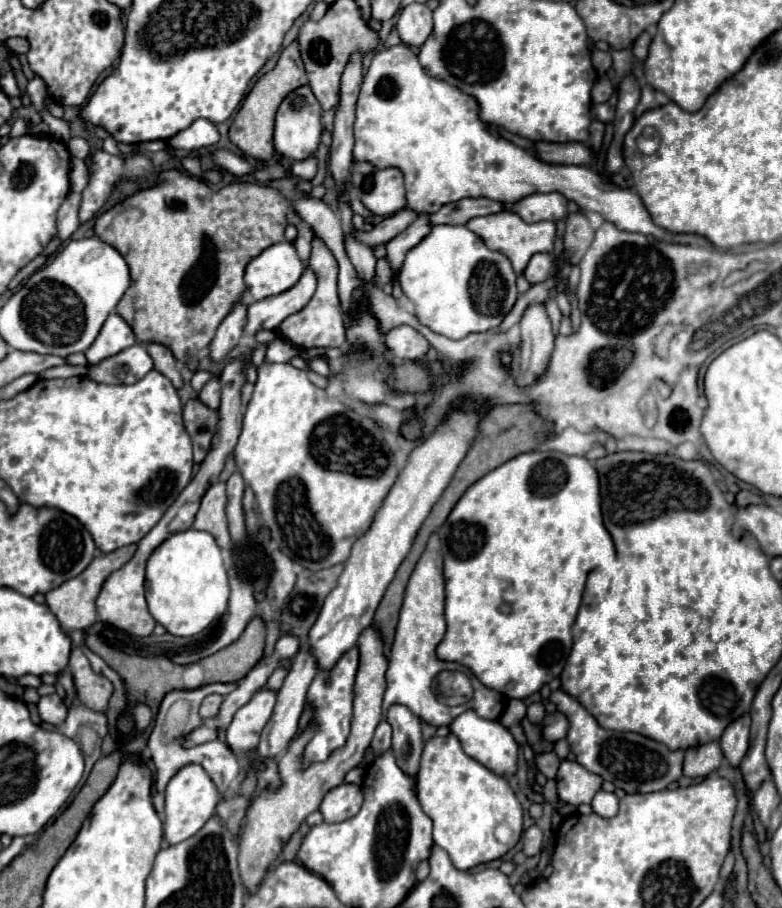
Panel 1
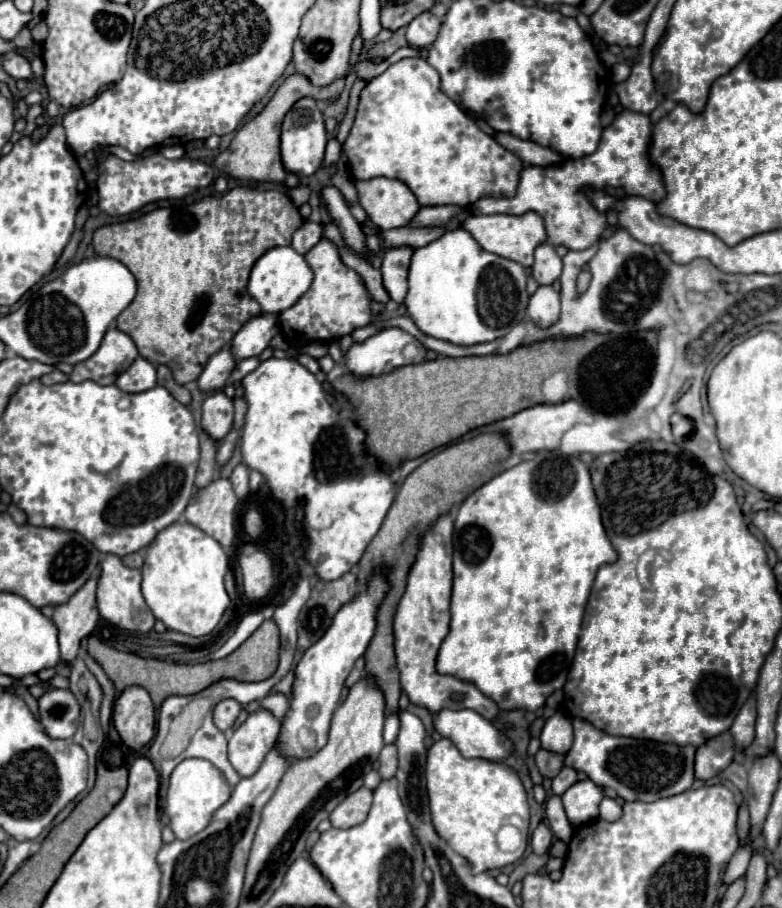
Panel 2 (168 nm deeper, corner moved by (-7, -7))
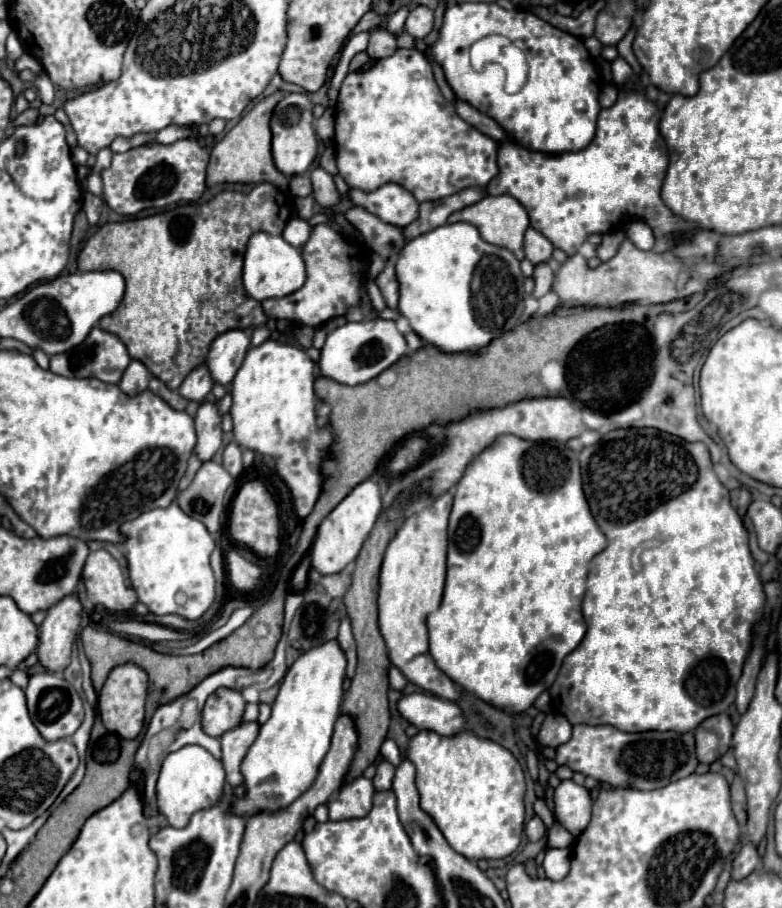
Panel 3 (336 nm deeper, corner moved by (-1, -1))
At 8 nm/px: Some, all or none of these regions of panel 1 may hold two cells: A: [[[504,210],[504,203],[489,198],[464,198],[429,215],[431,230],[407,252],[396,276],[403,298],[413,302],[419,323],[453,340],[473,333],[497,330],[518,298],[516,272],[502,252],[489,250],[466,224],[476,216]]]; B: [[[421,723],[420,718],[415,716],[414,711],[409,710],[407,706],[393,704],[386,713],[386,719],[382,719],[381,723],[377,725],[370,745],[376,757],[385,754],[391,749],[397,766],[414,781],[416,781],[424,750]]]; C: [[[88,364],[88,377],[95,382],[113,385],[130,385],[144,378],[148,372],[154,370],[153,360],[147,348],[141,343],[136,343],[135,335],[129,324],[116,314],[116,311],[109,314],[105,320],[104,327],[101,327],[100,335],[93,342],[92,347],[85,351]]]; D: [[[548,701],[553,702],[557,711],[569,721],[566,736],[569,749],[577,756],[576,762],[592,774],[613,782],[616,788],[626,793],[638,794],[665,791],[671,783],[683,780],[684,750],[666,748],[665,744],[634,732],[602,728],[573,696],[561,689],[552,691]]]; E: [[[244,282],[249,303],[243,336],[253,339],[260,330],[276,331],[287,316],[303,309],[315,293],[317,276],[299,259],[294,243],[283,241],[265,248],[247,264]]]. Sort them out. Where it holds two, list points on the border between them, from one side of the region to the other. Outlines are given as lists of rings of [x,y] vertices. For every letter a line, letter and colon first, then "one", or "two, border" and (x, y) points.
A: two, border (465, 225), (437, 224), (431, 226)
B: two, border (386, 719), (391, 728), (391, 748)
C: two, border (135, 343), (102, 359), (94, 365), (88, 366)
D: one
E: two, border (306, 267), (291, 287), (280, 293), (249, 302)

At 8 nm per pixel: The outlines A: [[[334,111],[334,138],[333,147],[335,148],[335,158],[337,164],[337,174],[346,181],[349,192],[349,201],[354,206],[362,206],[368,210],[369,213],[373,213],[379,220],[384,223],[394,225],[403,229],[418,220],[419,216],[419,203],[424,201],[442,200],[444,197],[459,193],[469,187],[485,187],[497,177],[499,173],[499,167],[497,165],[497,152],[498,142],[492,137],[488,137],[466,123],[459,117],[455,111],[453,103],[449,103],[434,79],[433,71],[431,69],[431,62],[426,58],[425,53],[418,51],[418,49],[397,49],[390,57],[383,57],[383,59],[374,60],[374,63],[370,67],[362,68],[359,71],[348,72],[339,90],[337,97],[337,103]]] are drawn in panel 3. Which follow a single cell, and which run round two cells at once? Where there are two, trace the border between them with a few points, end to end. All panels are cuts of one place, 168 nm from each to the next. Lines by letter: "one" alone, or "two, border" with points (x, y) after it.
A: two, border (349, 188), (354, 187), (371, 191), (386, 182), (396, 182), (419, 202)

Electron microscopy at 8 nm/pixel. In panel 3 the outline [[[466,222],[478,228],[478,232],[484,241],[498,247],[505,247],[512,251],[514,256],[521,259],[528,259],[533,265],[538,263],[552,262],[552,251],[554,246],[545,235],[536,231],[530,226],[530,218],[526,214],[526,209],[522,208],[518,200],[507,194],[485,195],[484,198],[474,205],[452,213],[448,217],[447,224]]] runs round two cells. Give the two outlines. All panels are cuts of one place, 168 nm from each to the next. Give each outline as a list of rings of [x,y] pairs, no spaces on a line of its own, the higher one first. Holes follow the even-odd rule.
[[[507,194],[502,195],[485,195],[484,198],[474,205],[470,205],[465,209],[452,213],[448,217],[447,224],[466,222],[471,223],[478,228],[478,232],[484,241],[498,247],[505,247],[512,251],[514,256],[519,260],[525,259],[523,250],[524,235],[528,226],[530,226],[530,218],[526,214],[526,209],[522,208],[518,200]]]
[[[528,226],[523,244],[525,259],[528,259],[533,265],[552,262],[553,249],[555,248],[552,246],[552,242],[545,235],[536,231],[534,227]]]

